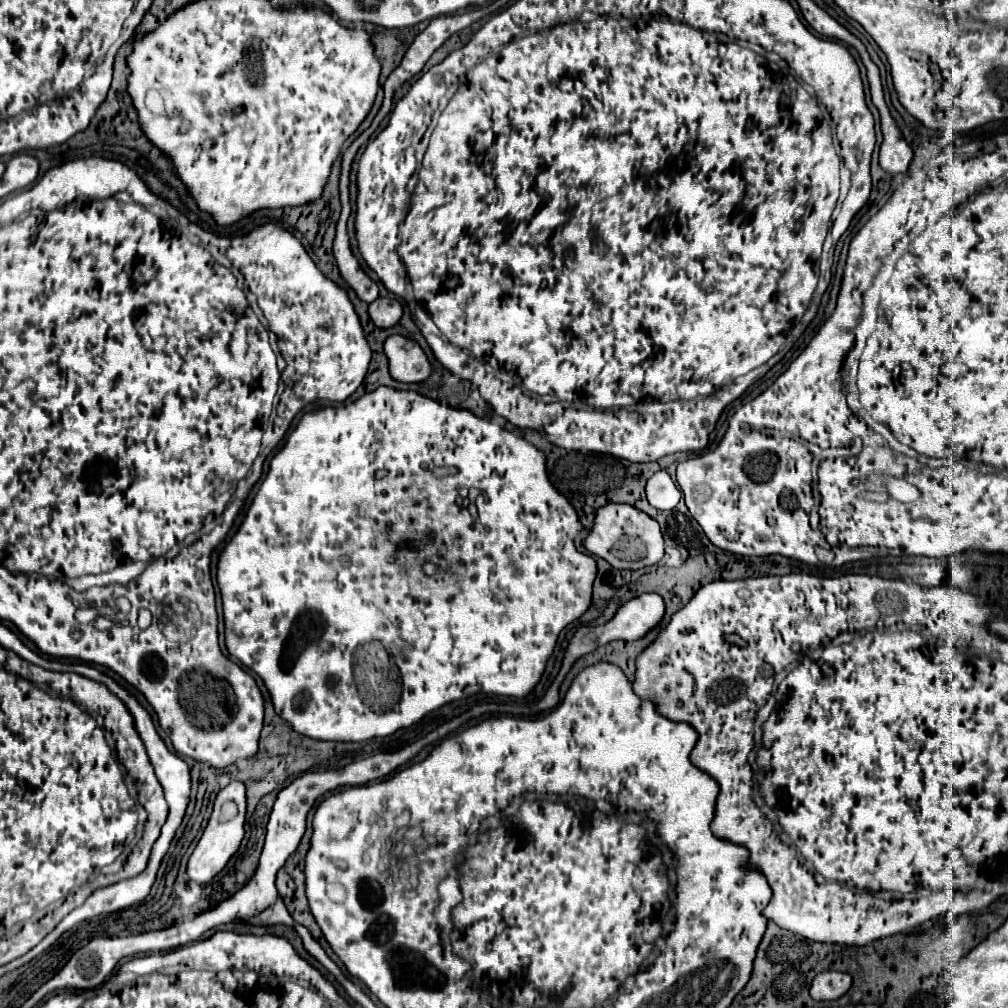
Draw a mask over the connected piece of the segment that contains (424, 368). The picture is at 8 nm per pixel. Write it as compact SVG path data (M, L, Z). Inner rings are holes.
M388 335L384 339L384 355L388 357L388 371L394 381L418 383L432 371L420 345L402 335Z

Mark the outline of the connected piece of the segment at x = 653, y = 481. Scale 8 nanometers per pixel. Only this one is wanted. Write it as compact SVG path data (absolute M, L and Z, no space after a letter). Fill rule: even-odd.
M660 469L654 477L650 477L648 485L646 485L646 495L652 507L656 509L674 509L680 501L680 489L674 485L674 481L670 479L670 475Z

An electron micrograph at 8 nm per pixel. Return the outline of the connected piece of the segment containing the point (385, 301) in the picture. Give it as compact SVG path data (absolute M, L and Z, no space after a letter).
M378 297L376 301L372 301L368 305L368 317L370 321L380 327L380 329L388 329L394 327L398 323L402 315L402 305L398 299L390 299L390 297Z

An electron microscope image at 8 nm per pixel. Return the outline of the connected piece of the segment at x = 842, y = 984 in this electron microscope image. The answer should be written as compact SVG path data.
M824 971L814 977L810 987L810 997L814 1001L832 1001L842 997L852 985L852 977L848 973Z

